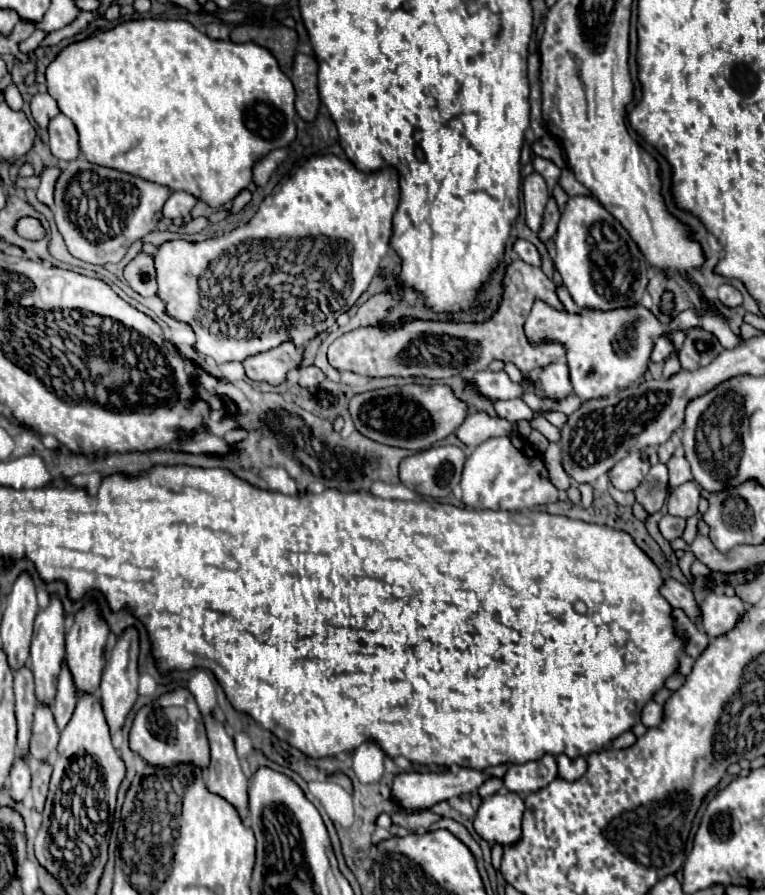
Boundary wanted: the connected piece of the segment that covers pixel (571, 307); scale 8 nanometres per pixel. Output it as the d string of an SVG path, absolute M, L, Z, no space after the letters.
M560 286L560 288L558 288L558 296L560 296L562 304L566 306L566 310L568 310L570 314L584 314L584 312L574 304L574 300L570 298L570 294L568 294L568 290L566 290L564 286Z

